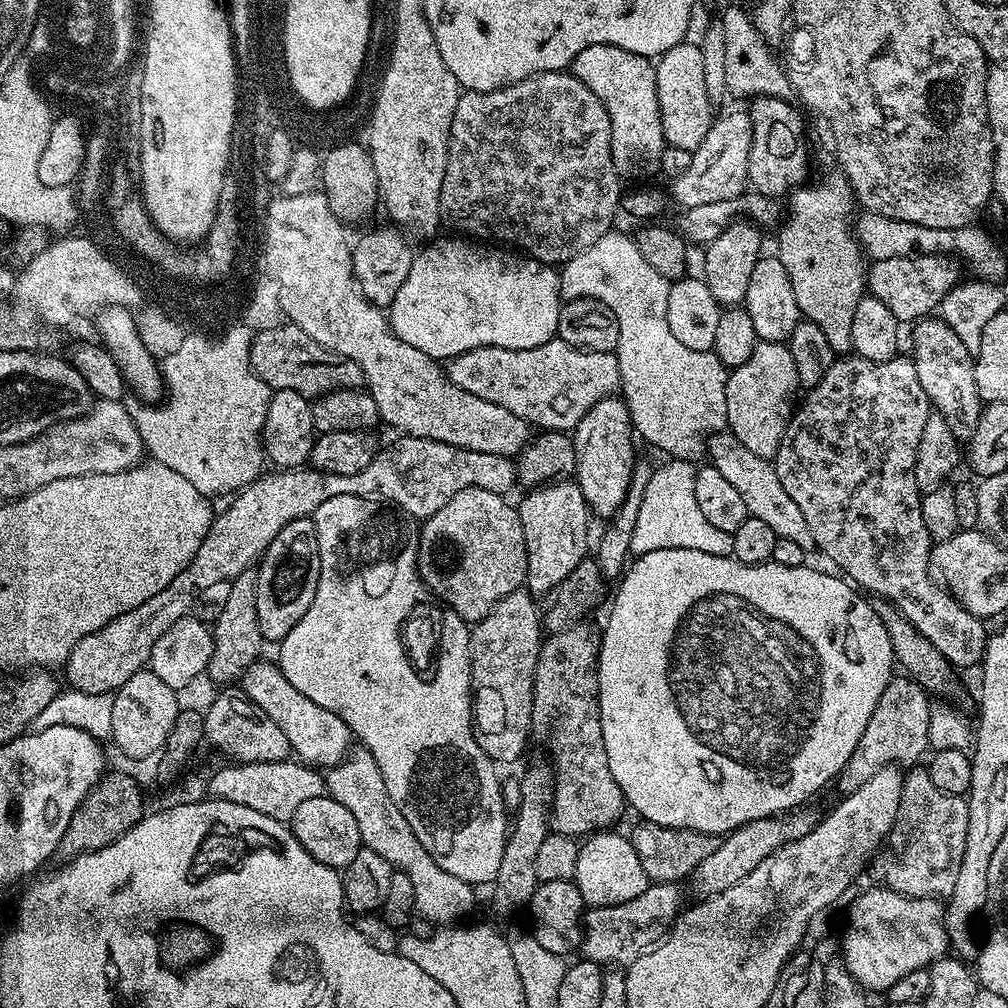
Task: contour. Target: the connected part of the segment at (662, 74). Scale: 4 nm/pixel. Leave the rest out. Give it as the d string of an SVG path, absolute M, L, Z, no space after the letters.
M685 42L674 46L655 61L658 86L658 110L662 120L665 144L682 146L695 152L706 138L714 119L714 106L706 90L706 74L702 74L702 50L699 43Z

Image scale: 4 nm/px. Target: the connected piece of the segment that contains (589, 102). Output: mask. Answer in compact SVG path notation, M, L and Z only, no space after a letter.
M571 71L539 72L537 76L527 76L513 84L506 84L498 90L489 92L461 91L458 106L454 106L454 118L450 122L450 138L448 139L448 153L446 154L446 174L442 174L442 190L440 191L440 214L445 225L453 228L453 233L464 238L471 238L476 242L491 242L496 246L511 246L523 255L539 260L545 266L563 266L570 258L582 254L598 238L613 231L616 211L622 208L622 191L620 192L622 177L617 172L612 161L610 150L610 118L606 106L594 98L591 90Z

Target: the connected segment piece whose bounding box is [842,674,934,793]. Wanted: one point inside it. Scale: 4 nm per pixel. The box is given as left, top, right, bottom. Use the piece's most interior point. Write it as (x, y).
(897, 734)

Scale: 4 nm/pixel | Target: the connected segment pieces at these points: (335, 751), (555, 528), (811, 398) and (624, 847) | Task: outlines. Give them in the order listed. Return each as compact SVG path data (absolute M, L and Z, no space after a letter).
M264 663L252 664L240 677L238 684L242 691L252 699L254 706L262 706L262 710L266 710L266 714L274 718L274 722L278 722L282 734L290 738L293 753L304 764L327 770L343 762L354 744L353 734L346 722L342 722L342 718L338 718L330 710L318 706L318 702L310 702L310 698L306 698L302 690L295 688L290 683L290 678L286 678L279 663Z
M572 478L556 479L551 483L525 491L524 494L520 504L518 503L518 511L522 522L522 534L526 538L526 566L528 567L526 587L533 596L548 598L551 597L552 591L574 570L574 566L578 566L589 555L588 520L590 521L590 509L583 490Z
M844 354L833 360L830 370L826 370L826 378L822 378L822 382L818 382L818 386L807 389L805 396L808 397L801 404L799 401L795 405L792 416L788 419L786 434L782 434L782 442L776 451L774 467L778 474L778 482L782 482L782 490L786 490L786 494L790 494L790 498L794 498L794 502L798 502L798 510L802 510L802 518L806 518L806 526L810 526L813 545L817 549L820 547L841 568L839 571L853 585L877 592L875 595L879 599L887 600L889 604L896 607L912 623L914 630L918 630L918 634L922 634L924 638L934 642L934 646L938 646L938 650L948 659L949 664L960 670L972 667L975 669L984 657L990 635L989 629L984 629L985 621L970 614L970 610L963 608L959 600L947 588L941 586L937 581L937 585L932 581L934 572L930 567L930 561L934 541L930 530L926 530L926 521L922 518L922 506L920 505L922 493L916 481L916 451L918 442L922 438L922 430L926 430L926 418L930 411L930 403L926 391L922 390L922 385L918 380L914 360L905 356L898 354L886 362L870 362L855 354Z
M605 830L587 837L580 844L574 883L588 908L601 908L638 898L650 881L646 870L642 870L642 862L638 862L631 839L627 835L619 836L616 830Z

